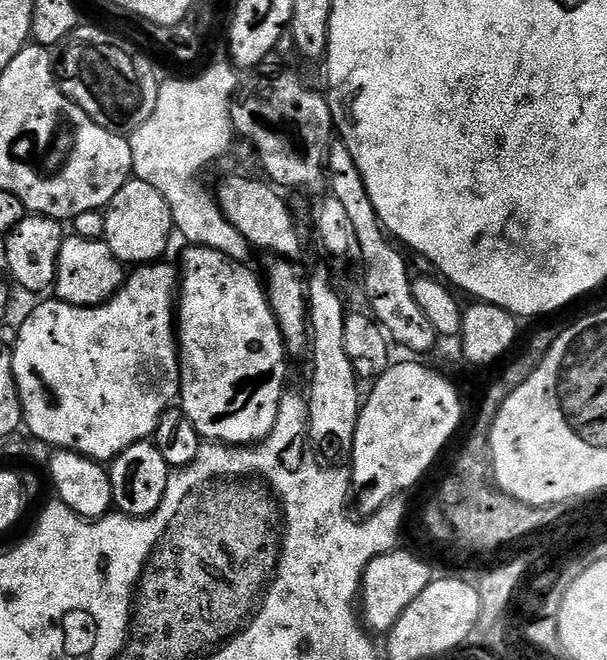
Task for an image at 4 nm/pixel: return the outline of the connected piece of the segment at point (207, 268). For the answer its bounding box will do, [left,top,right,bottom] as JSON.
[178,246,288,446]

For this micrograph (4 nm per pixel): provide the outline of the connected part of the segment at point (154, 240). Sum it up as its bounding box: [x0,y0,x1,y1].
[104,178,174,266]

